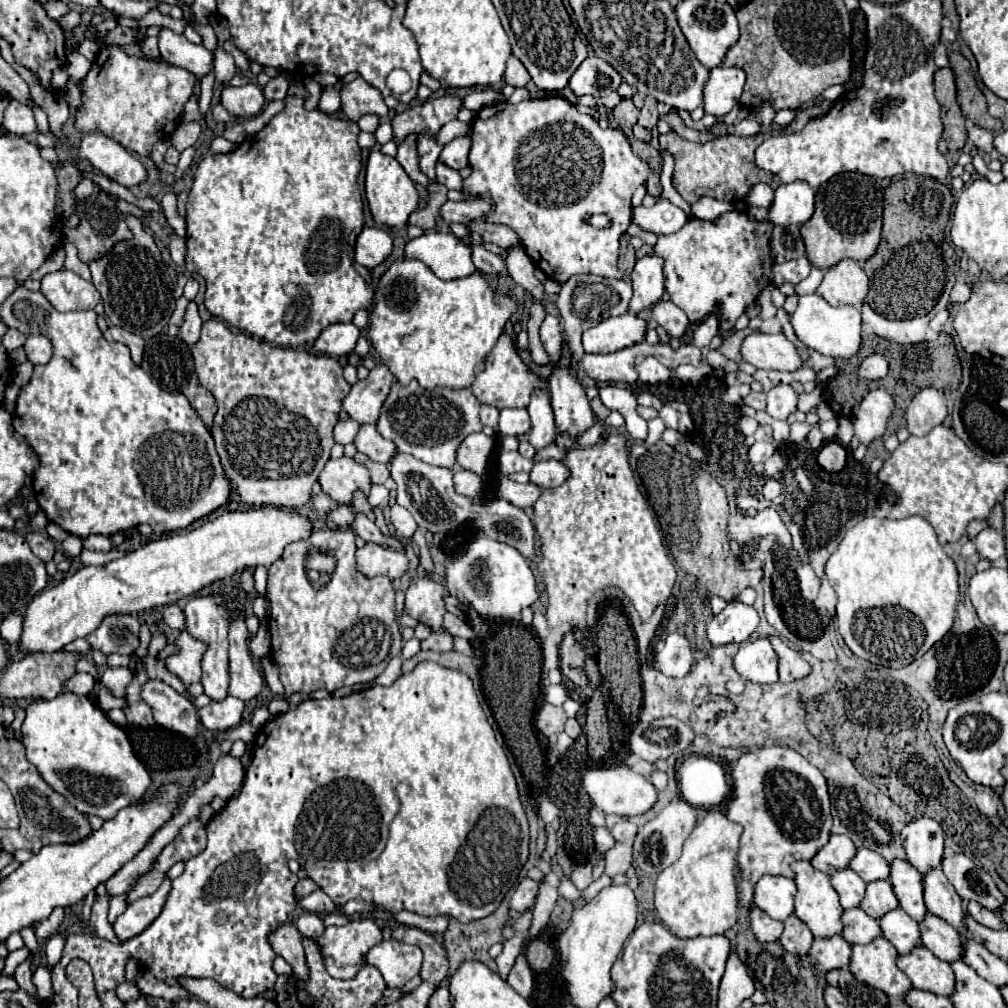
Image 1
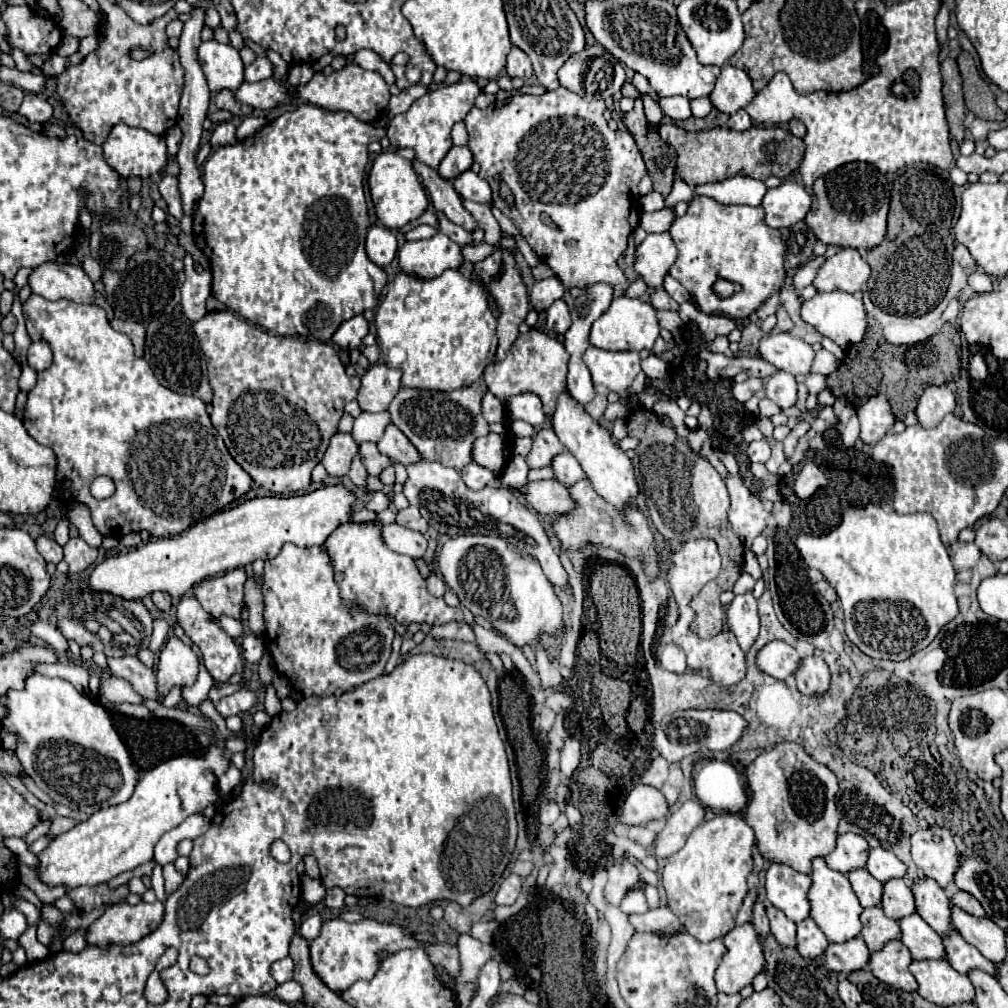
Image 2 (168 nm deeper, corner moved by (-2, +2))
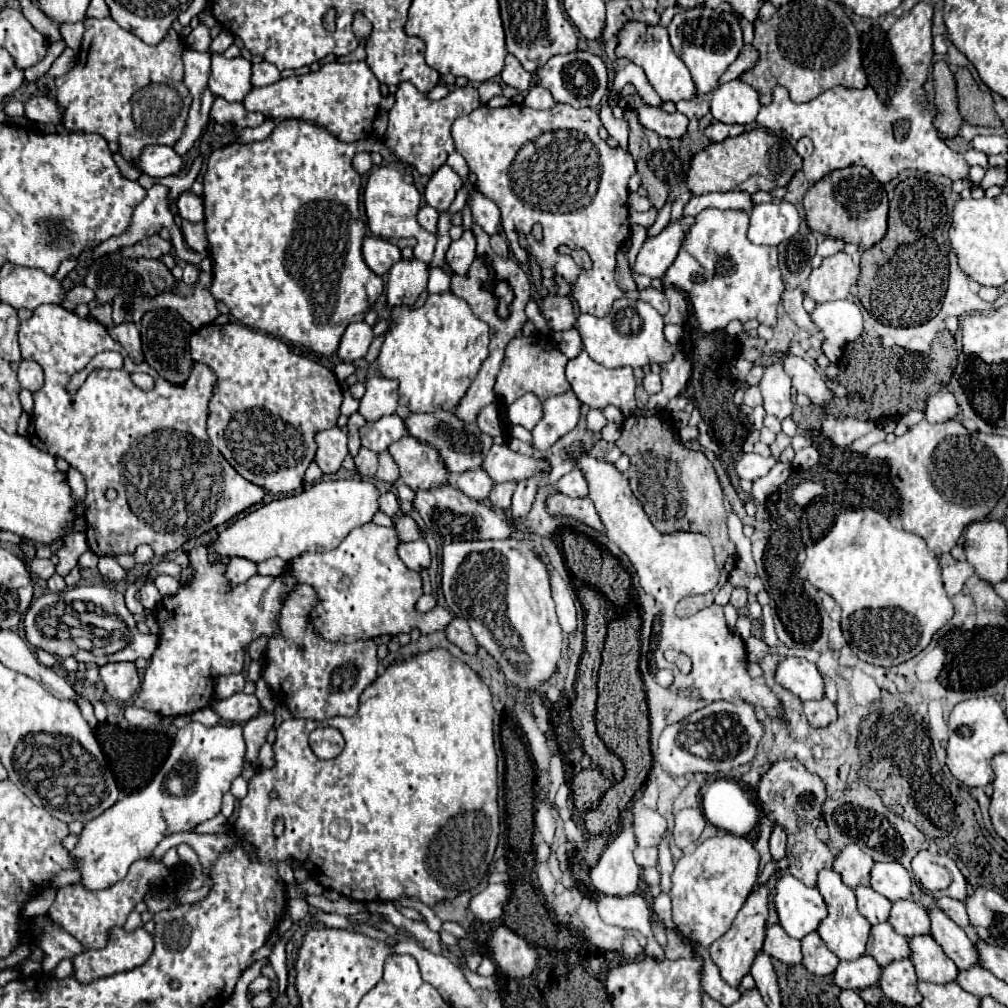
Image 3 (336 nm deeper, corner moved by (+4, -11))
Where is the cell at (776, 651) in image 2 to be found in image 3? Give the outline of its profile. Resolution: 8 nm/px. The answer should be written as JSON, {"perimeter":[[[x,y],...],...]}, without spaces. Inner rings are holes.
{"perimeter":[[[797,657],[783,659],[775,669],[775,681],[783,689],[797,695],[801,701],[821,699],[825,695],[823,677],[817,665],[809,663],[807,659],[797,659]]]}

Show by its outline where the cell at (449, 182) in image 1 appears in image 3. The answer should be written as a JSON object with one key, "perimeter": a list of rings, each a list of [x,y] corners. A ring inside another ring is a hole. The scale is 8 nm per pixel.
{"perimeter":[[[473,191],[473,193],[469,195],[467,205],[471,207],[473,221],[475,221],[477,225],[481,225],[485,233],[493,235],[493,233],[499,233],[499,231],[501,231],[499,209],[497,209],[497,205],[495,205],[491,199],[487,199],[485,195],[481,195],[479,191]]]}

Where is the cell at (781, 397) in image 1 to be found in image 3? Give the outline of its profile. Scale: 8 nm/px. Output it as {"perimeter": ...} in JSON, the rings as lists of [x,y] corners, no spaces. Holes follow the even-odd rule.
{"perimeter":[[[781,363],[765,367],[765,375],[759,383],[759,389],[763,395],[763,407],[769,415],[775,415],[777,419],[785,419],[791,415],[791,379],[783,371]]]}

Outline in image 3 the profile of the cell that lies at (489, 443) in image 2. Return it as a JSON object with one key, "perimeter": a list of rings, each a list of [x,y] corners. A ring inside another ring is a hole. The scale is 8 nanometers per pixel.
{"perimeter":[[[493,445],[483,459],[481,469],[495,481],[523,481],[539,471],[549,471],[549,463],[537,457],[525,457],[511,451],[507,445]]]}

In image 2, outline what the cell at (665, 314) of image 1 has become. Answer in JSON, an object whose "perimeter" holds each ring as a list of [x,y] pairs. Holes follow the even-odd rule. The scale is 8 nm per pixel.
{"perimeter":[[[663,286],[651,290],[651,294],[649,294],[649,302],[651,302],[657,310],[679,310],[679,304],[677,304],[677,302],[663,290]]]}

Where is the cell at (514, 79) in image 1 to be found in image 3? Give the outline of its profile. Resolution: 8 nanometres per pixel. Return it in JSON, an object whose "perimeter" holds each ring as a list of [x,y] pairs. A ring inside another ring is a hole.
{"perimeter":[[[507,55],[505,69],[501,71],[501,79],[503,79],[505,85],[515,87],[521,93],[527,91],[529,85],[531,85],[531,75],[521,67],[521,63],[513,55]]]}

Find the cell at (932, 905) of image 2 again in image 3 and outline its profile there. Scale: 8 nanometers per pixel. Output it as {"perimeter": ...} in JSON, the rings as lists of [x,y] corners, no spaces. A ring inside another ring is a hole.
{"perimeter":[[[939,907],[929,909],[929,921],[931,921],[931,931],[929,931],[931,937],[939,943],[945,955],[959,969],[969,969],[977,965],[975,945],[969,941],[969,937],[957,923],[953,923]]]}

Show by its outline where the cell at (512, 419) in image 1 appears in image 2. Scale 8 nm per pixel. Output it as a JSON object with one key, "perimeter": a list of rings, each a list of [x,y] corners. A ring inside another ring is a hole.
{"perimeter":[[[523,392],[523,394],[517,394],[509,400],[509,412],[513,418],[519,418],[519,420],[525,420],[533,426],[539,426],[545,422],[545,412],[543,412],[543,404],[541,404],[541,398],[537,394],[531,394],[531,392]]]}

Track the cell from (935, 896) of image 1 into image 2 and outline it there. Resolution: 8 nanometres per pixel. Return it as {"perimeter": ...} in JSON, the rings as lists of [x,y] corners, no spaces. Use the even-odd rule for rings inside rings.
{"perimeter":[[[957,906],[951,910],[953,924],[957,932],[973,944],[985,958],[989,958],[993,964],[1003,964],[1007,958],[1007,946],[1005,946],[1005,930],[995,926],[989,918],[977,918],[971,916]]]}

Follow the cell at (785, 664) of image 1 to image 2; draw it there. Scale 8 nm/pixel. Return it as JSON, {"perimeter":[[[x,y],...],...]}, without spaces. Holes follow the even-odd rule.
{"perimeter":[[[807,656],[801,660],[799,670],[795,672],[795,682],[801,694],[819,696],[831,688],[831,672],[823,658]]]}

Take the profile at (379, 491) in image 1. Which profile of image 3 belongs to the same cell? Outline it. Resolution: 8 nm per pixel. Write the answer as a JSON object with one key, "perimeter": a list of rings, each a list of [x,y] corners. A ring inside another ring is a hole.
{"perimeter":[[[381,453],[379,455],[379,471],[377,471],[377,479],[379,481],[387,481],[387,483],[395,483],[399,477],[397,465],[393,463],[393,459],[389,457],[389,453]]]}

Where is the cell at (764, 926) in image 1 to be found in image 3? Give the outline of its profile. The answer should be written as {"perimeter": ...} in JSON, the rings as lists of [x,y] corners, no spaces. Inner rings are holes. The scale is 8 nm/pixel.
{"perimeter":[[[771,925],[771,927],[767,927],[763,951],[769,953],[769,955],[775,957],[775,959],[787,963],[787,965],[797,965],[797,963],[801,963],[801,959],[803,959],[799,939],[789,937],[789,935],[783,931],[781,925]]]}

